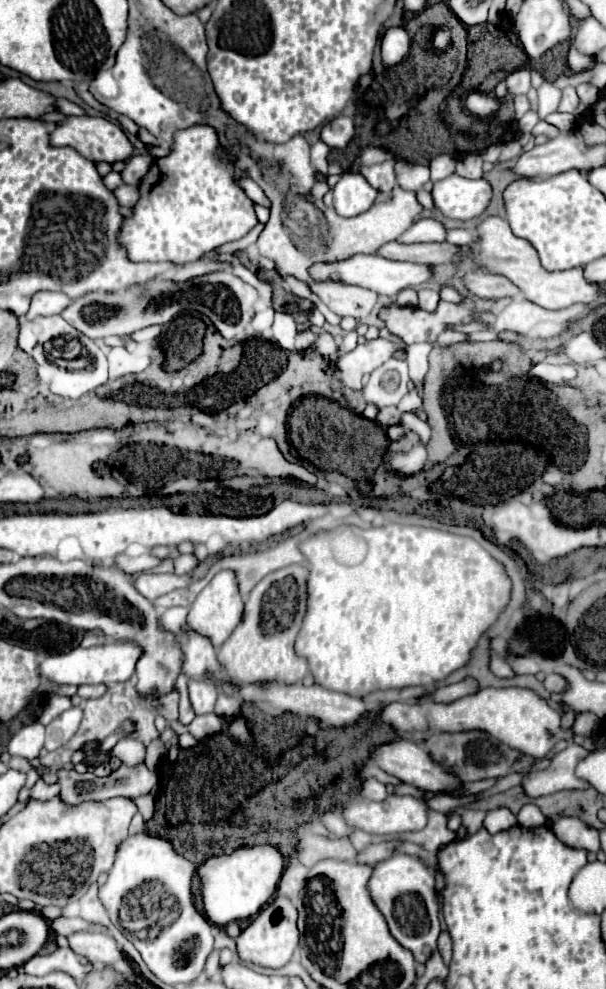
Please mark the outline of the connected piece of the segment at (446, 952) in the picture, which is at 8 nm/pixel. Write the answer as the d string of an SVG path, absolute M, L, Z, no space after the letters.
M441 932L441 936L439 936L439 952L441 952L445 964L451 962L451 946L453 946L453 944L451 944L449 932Z

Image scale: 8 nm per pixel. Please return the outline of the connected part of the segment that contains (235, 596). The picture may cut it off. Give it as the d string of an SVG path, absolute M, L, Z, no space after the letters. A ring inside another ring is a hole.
M223 570L203 588L203 592L191 604L189 614L187 614L187 626L193 632L209 638L211 644L215 648L219 648L231 636L231 632L237 628L241 616L243 616L243 600L239 596L239 590L237 590L237 584L235 584L235 574Z

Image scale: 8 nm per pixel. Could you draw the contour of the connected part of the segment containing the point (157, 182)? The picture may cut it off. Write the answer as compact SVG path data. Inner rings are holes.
M195 126L175 134L175 148L167 158L153 162L139 186L141 198L133 216L123 222L119 240L131 260L193 262L225 242L247 236L259 224L253 202L241 188L233 186L231 164L217 158L219 150L213 128Z

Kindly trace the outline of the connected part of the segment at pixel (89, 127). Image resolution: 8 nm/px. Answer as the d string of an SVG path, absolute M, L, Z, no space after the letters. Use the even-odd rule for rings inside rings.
M69 116L67 120L59 122L57 130L51 134L53 146L73 146L81 156L85 156L91 162L125 162L133 156L133 144L125 136L125 132L109 122L107 118L93 118L93 116Z

